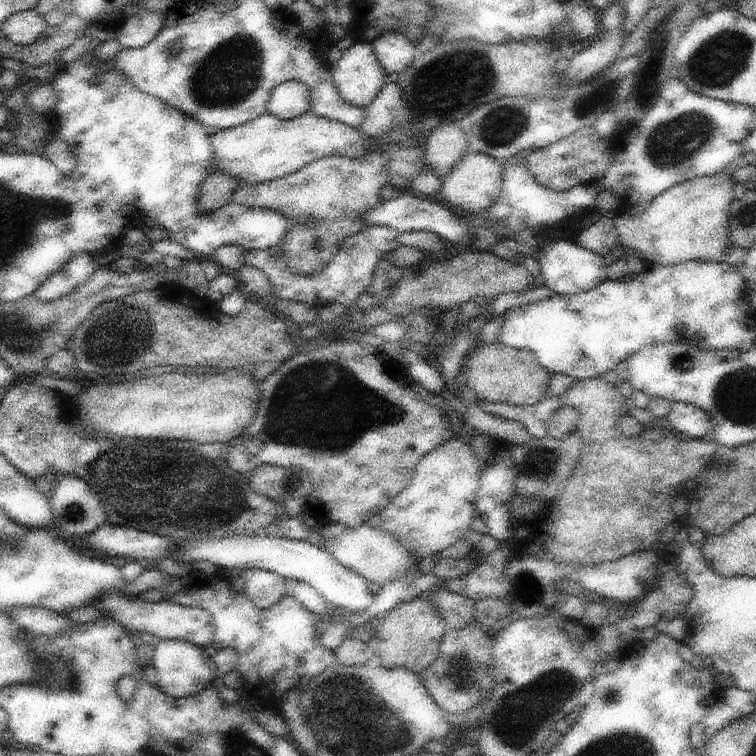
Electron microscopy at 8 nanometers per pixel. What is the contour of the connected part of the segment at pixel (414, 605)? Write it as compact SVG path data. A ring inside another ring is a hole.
M412 593L406 600L402 601L390 610L384 623L376 629L375 652L380 656L381 664L388 670L394 668L407 668L412 672L420 674L436 660L444 633L446 622L433 599L426 599L427 594L416 596Z

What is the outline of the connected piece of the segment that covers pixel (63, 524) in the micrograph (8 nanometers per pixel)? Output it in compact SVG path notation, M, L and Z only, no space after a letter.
M59 476L49 499L56 526L72 536L90 535L108 521L99 496L78 476Z

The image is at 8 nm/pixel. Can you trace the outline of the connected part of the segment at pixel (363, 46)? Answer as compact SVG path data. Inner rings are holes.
M367 41L353 42L342 51L332 74L340 96L358 108L368 108L387 83L387 72Z

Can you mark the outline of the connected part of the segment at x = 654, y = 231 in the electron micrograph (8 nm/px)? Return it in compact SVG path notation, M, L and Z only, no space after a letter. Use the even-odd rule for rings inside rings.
M729 171L692 178L655 196L638 218L623 213L616 214L613 220L620 236L621 248L642 252L646 264L666 266L693 260L726 263L726 250L730 248L729 208L735 198L735 181Z

